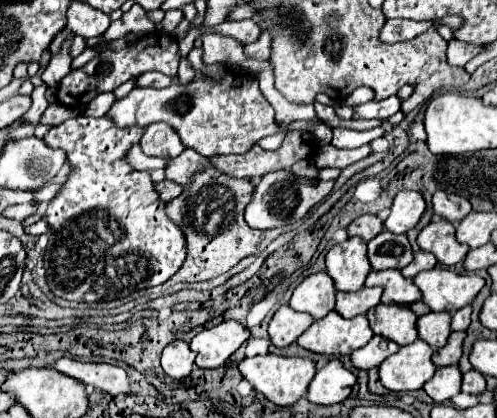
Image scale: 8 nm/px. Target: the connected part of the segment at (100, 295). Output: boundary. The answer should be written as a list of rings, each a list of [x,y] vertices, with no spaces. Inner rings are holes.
[[[77,116],[65,120],[59,126],[53,126],[45,136],[45,142],[51,148],[61,148],[67,152],[67,160],[73,166],[69,180],[63,184],[61,192],[51,200],[47,208],[47,222],[53,230],[53,238],[43,252],[43,262],[47,270],[47,282],[55,296],[75,300],[75,302],[97,302],[113,300],[127,296],[135,290],[151,288],[163,284],[171,278],[185,260],[185,236],[179,226],[175,226],[165,214],[165,202],[159,200],[159,194],[153,188],[149,172],[133,170],[123,162],[125,152],[141,140],[143,128],[117,128],[109,118],[91,118]],[[111,222],[121,224],[123,236],[117,238],[111,234]]]

